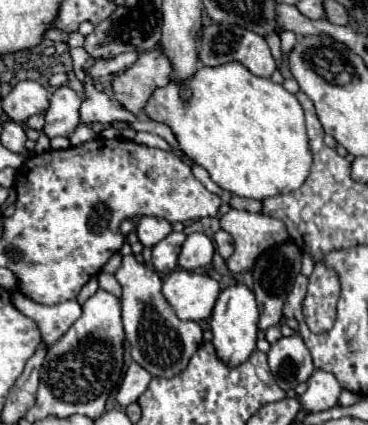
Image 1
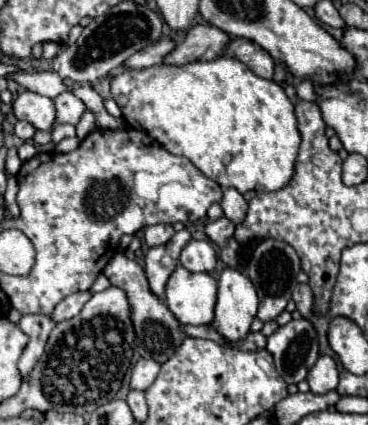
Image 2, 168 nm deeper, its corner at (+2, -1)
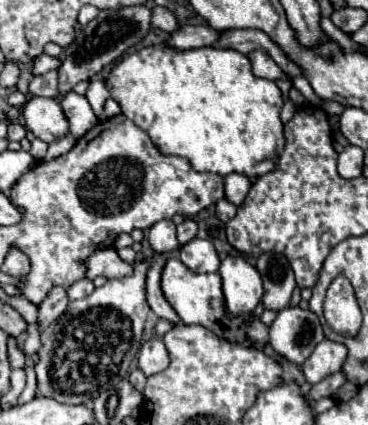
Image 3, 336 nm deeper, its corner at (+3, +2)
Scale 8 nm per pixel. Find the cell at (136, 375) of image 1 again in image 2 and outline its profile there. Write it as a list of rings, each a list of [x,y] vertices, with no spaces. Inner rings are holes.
[[[140,358],[132,370],[132,380],[130,380],[130,388],[134,390],[146,390],[158,376],[160,372],[160,364],[156,360],[146,360]]]

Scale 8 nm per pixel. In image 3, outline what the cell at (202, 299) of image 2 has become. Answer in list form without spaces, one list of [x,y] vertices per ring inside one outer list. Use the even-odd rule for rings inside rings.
[[[169,257],[161,275],[161,287],[171,303],[171,307],[177,311],[181,321],[185,325],[201,325],[217,335],[223,335],[225,339],[237,339],[237,343],[253,343],[257,349],[261,349],[263,343],[267,343],[267,333],[269,327],[263,325],[261,321],[253,321],[247,325],[249,317],[239,317],[235,321],[229,321],[225,315],[225,303],[223,303],[223,293],[221,293],[221,277],[219,273],[195,273],[189,267],[181,263],[179,257]]]

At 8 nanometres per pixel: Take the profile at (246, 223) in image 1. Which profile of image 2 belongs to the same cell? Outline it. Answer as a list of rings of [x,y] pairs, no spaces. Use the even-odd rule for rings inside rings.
[[[226,188],[226,190],[224,190],[224,198],[222,198],[220,204],[222,204],[224,216],[230,218],[234,224],[242,222],[242,218],[246,216],[248,202],[244,200],[244,196],[242,196],[236,188]]]

